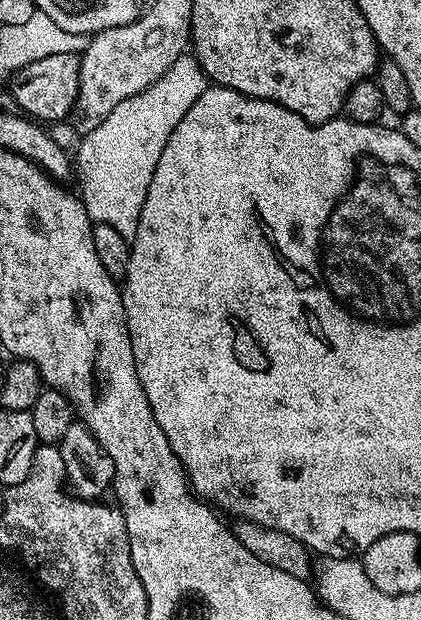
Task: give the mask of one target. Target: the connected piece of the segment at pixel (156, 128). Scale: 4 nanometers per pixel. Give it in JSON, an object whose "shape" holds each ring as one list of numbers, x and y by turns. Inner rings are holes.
{"shape":[[182,56,153,85,146,87,146,91,122,99,122,103,118,103,118,107,98,123,98,127,79,138,81,141,76,153,74,149,74,169,78,177,80,173,78,193,92,222,114,227,118,235,129,239,136,236,142,203,146,203,150,179,154,179,154,167,158,167,158,159,162,159,162,147,166,147,166,139,170,139,174,127,182,123,182,115,198,103,198,95,202,95,209,85,195,56]]}

